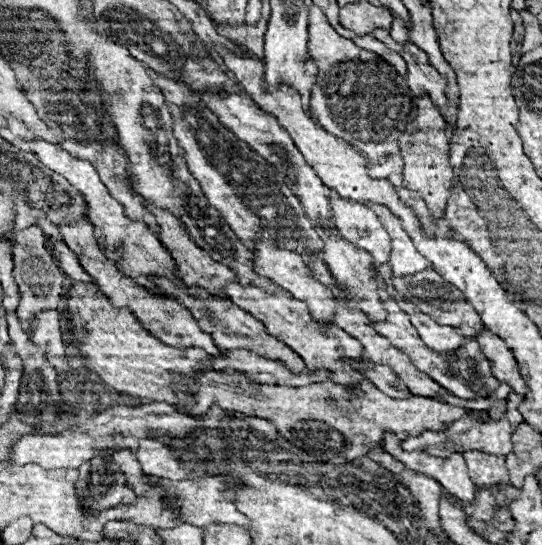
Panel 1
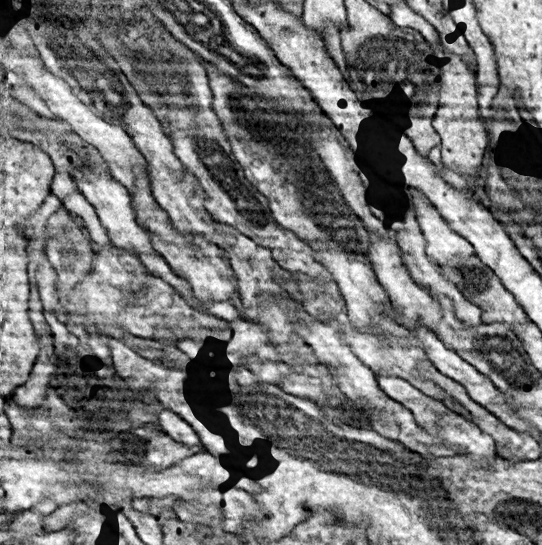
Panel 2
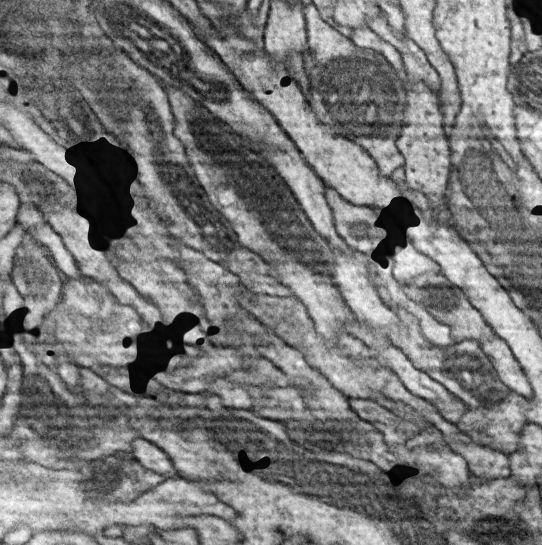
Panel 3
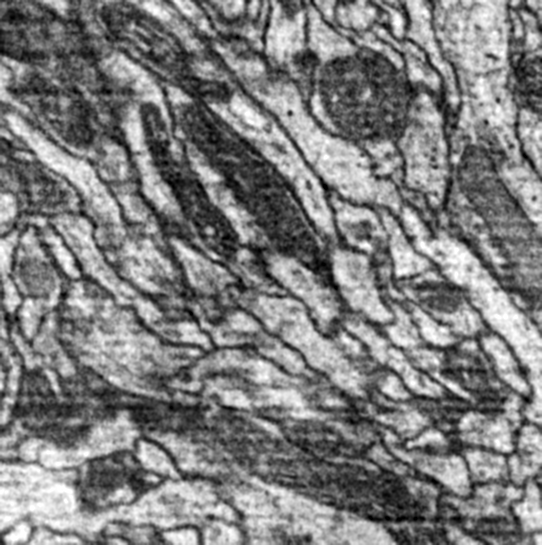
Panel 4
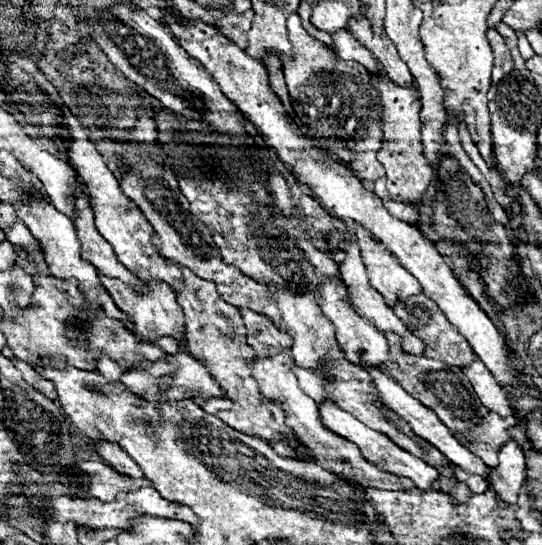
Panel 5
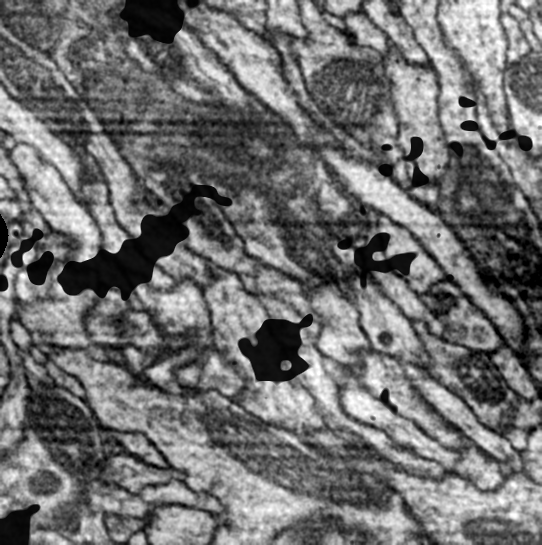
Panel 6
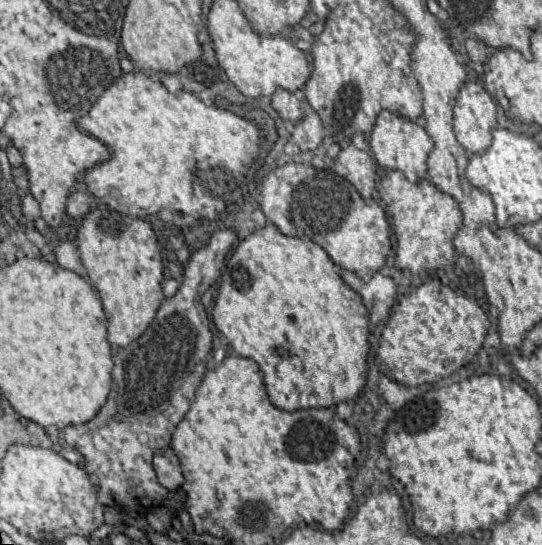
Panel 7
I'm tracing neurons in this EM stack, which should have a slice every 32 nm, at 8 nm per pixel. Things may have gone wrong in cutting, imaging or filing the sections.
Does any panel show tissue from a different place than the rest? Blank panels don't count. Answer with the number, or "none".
7

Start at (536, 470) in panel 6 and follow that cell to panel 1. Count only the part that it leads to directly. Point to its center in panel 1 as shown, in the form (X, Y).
(528, 454)

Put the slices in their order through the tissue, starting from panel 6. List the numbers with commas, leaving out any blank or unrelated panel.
6, 5, 2, 3, 4, 1

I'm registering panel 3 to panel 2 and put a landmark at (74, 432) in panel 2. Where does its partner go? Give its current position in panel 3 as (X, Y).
(46, 461)

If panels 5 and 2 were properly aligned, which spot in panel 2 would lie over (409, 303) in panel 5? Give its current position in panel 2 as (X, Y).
(465, 269)

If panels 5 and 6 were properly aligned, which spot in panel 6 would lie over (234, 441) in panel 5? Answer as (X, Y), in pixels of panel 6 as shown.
(261, 431)

